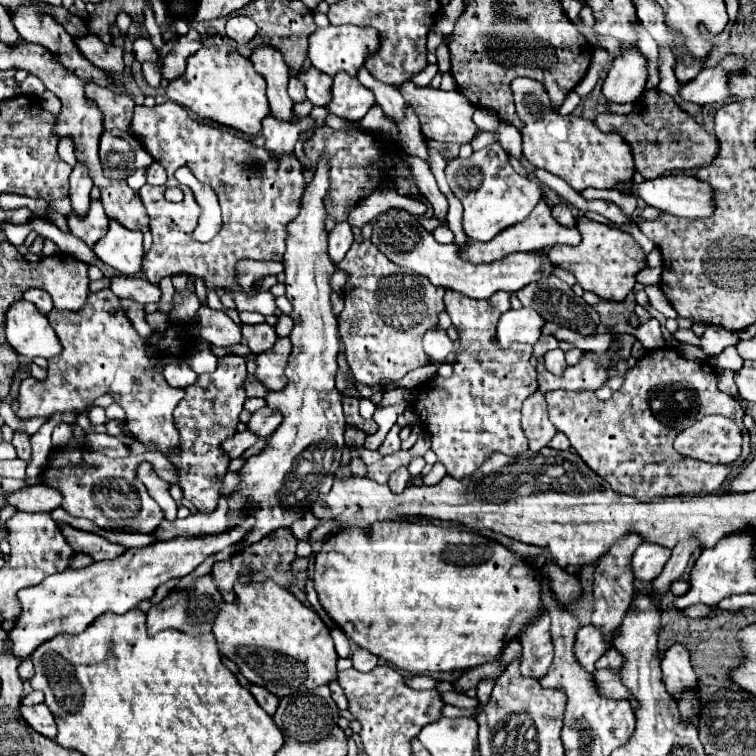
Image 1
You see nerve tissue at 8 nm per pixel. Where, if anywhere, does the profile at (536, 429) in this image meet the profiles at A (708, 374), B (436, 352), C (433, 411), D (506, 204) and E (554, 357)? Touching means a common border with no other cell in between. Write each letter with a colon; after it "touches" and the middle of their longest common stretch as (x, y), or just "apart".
A: touches (548, 415)
B: apart
C: touches (521, 419)
D: apart
E: apart

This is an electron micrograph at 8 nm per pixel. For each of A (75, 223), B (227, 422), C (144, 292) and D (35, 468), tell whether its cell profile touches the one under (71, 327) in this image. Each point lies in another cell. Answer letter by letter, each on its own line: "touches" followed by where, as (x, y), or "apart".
A: apart
B: touches (174, 423)
C: touches (114, 293)
D: touches (62, 412)

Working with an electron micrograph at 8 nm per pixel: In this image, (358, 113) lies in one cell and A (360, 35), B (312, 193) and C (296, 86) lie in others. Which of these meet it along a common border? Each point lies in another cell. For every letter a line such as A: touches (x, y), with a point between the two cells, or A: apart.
A: touches (345, 72)
B: apart
C: apart

